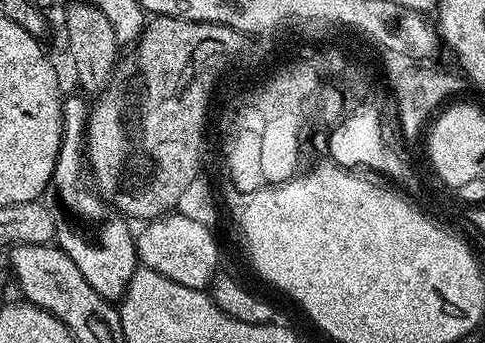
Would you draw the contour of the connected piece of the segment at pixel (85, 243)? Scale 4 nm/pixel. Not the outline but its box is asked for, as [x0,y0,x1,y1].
[46,118,137,301]

